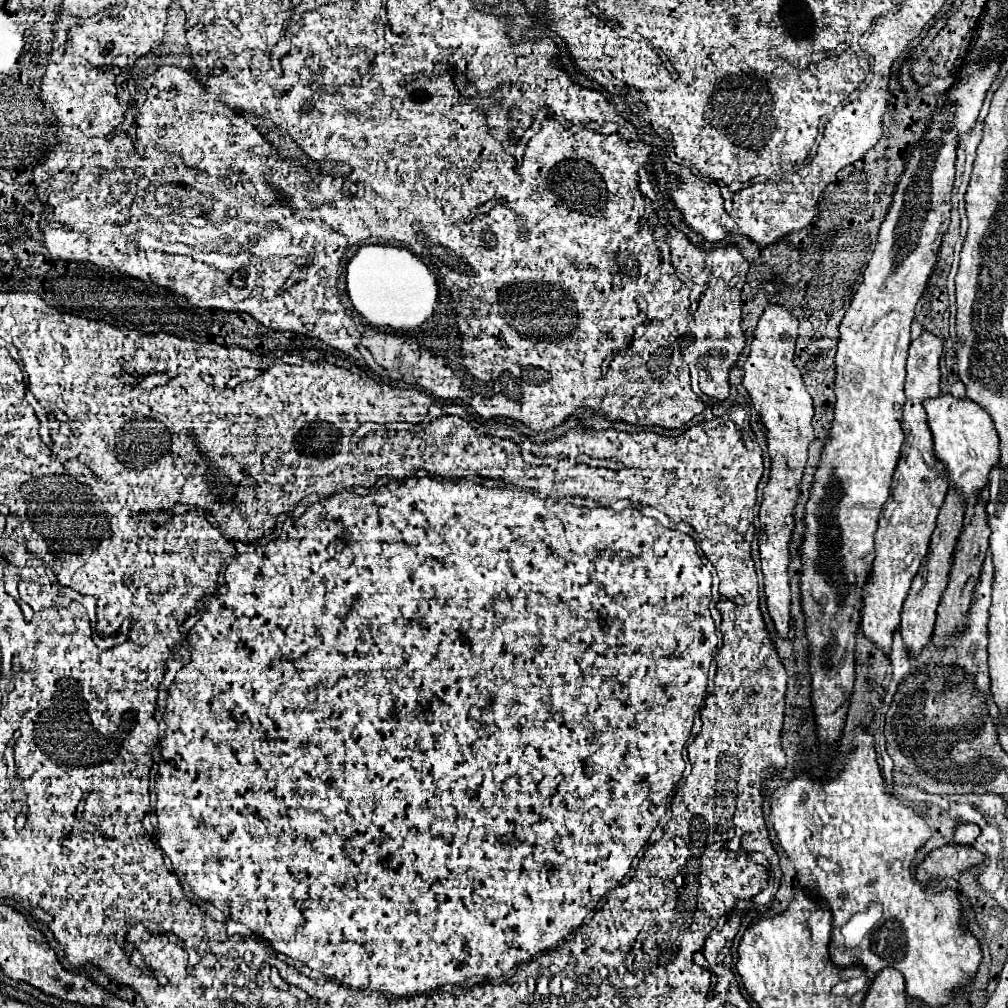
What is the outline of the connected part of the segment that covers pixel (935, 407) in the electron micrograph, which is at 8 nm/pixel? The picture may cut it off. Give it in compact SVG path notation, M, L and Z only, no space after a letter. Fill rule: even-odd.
M940 392L936 398L926 398L922 406L928 414L934 452L948 468L948 482L956 486L968 500L988 484L988 470L992 470L996 458L1000 456L998 434L994 430L992 418L974 400L956 398L948 392Z

